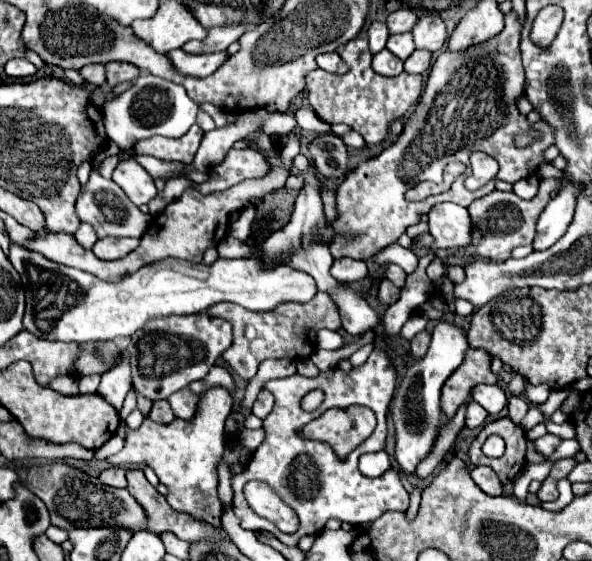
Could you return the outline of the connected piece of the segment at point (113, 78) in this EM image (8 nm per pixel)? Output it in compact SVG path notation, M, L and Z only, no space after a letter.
M108 62L106 64L106 86L114 88L122 82L132 82L138 78L140 70L136 66L130 66L128 62Z

